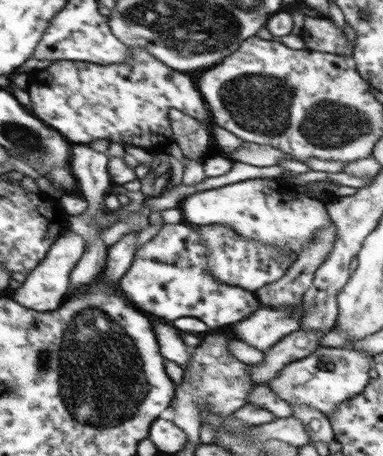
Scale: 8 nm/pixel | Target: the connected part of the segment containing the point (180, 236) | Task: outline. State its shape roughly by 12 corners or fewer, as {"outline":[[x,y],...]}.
{"outline":[[187,222],[139,247],[117,287],[148,316],[227,328],[254,291],[215,279]]}

